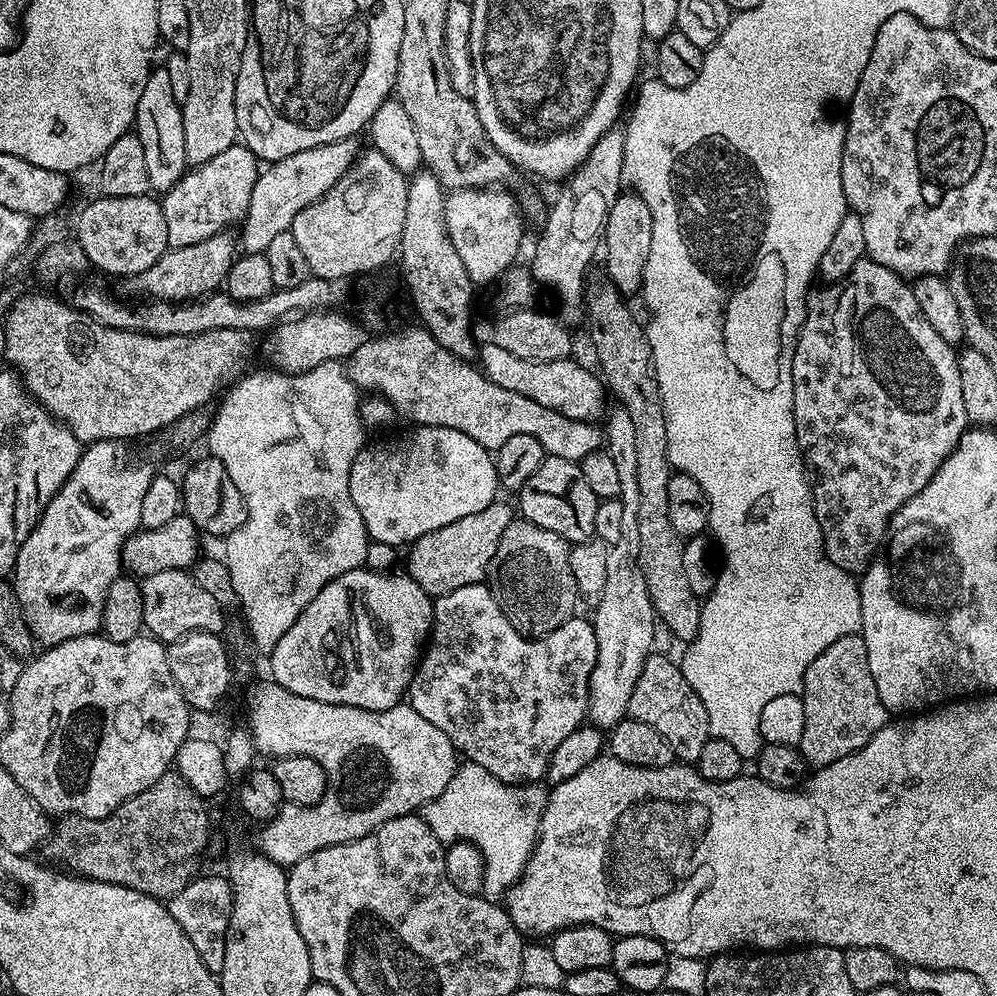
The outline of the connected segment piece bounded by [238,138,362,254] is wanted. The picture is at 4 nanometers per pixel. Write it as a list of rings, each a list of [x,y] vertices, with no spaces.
[[[349,138],[330,142],[314,146],[310,150],[298,150],[298,154],[290,154],[290,158],[285,160],[271,161],[257,177],[248,213],[239,225],[239,251],[244,254],[265,252],[277,234],[289,231],[300,211],[327,194],[336,185],[338,178],[346,174],[356,157],[361,155],[362,147],[358,141],[359,139]]]

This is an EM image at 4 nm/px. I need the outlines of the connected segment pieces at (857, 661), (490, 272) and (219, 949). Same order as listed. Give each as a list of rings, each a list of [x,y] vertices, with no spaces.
[[[860,634],[830,642],[830,646],[810,662],[804,675],[802,695],[806,706],[806,726],[802,729],[802,742],[798,747],[804,755],[805,765],[813,769],[825,768],[830,766],[830,762],[838,762],[838,758],[846,758],[846,754],[854,754],[889,723],[890,713],[886,706],[882,706],[882,698],[878,698],[878,686],[874,686],[874,674],[870,674],[866,642]]]
[[[486,186],[478,189],[462,188],[447,193],[444,201],[446,230],[454,242],[454,250],[458,250],[458,258],[462,258],[462,266],[466,266],[466,274],[470,274],[473,285],[488,284],[491,280],[499,281],[517,263],[520,239],[524,236],[520,229],[522,212],[517,206],[517,201],[510,199],[504,190],[492,191]]]
[[[223,875],[200,876],[183,885],[175,896],[167,901],[168,913],[186,930],[186,938],[194,942],[194,950],[198,950],[198,958],[206,962],[206,966],[217,974],[222,970],[222,962],[226,962],[226,938],[232,913],[232,886]]]

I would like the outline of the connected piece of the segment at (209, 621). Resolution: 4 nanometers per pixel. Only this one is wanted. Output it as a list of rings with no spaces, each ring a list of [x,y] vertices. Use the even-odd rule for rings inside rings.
[[[178,568],[162,570],[155,572],[153,576],[143,577],[142,587],[144,590],[144,627],[157,640],[171,642],[191,632],[223,633],[225,605],[216,602],[209,591],[202,590],[202,586],[196,581],[195,575]]]

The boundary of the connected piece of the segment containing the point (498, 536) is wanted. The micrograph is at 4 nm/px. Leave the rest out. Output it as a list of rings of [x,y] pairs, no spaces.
[[[503,502],[486,506],[484,510],[472,513],[456,522],[431,530],[410,544],[408,552],[408,567],[406,572],[431,598],[450,594],[450,590],[458,590],[462,586],[483,584],[488,579],[488,567],[494,558],[494,550],[498,550],[498,542],[502,542],[502,533],[514,518],[514,508]]]

